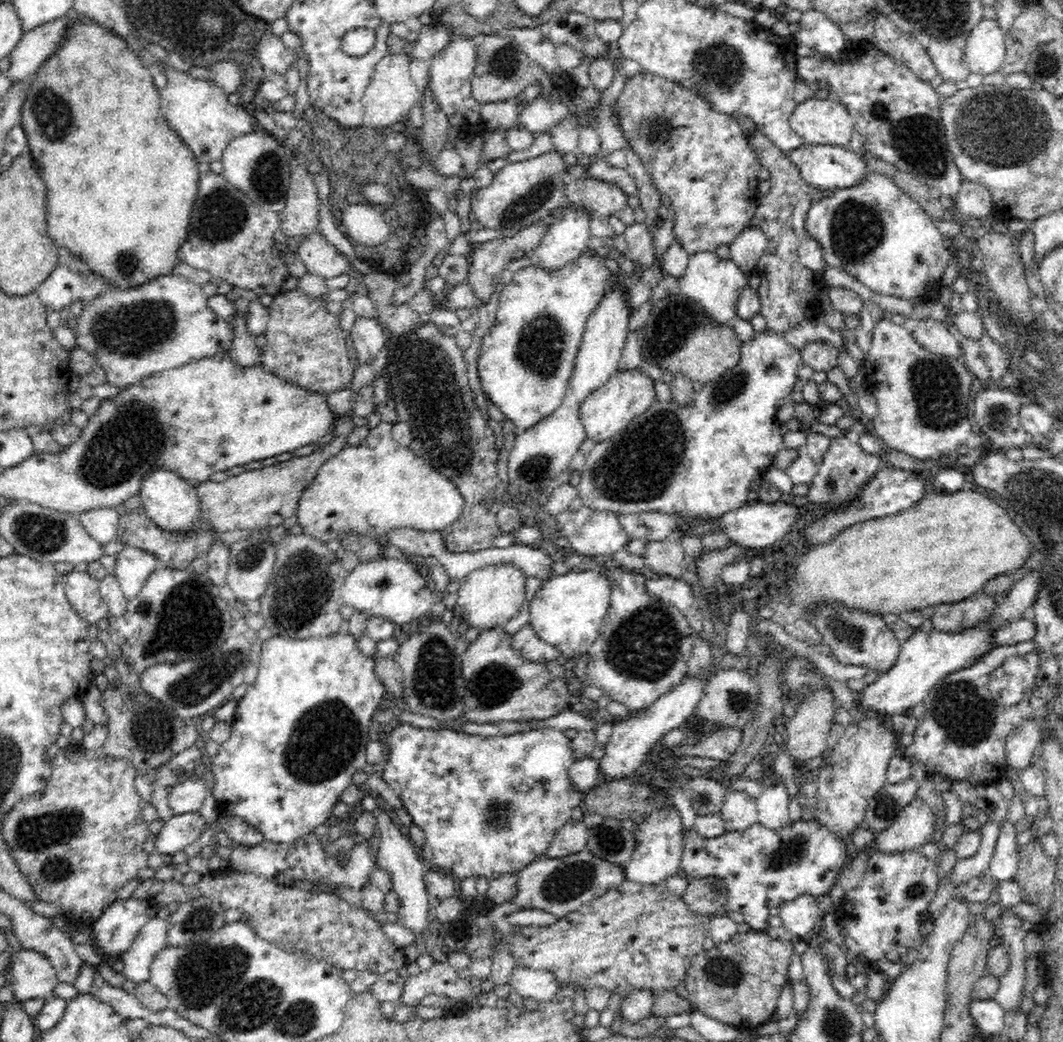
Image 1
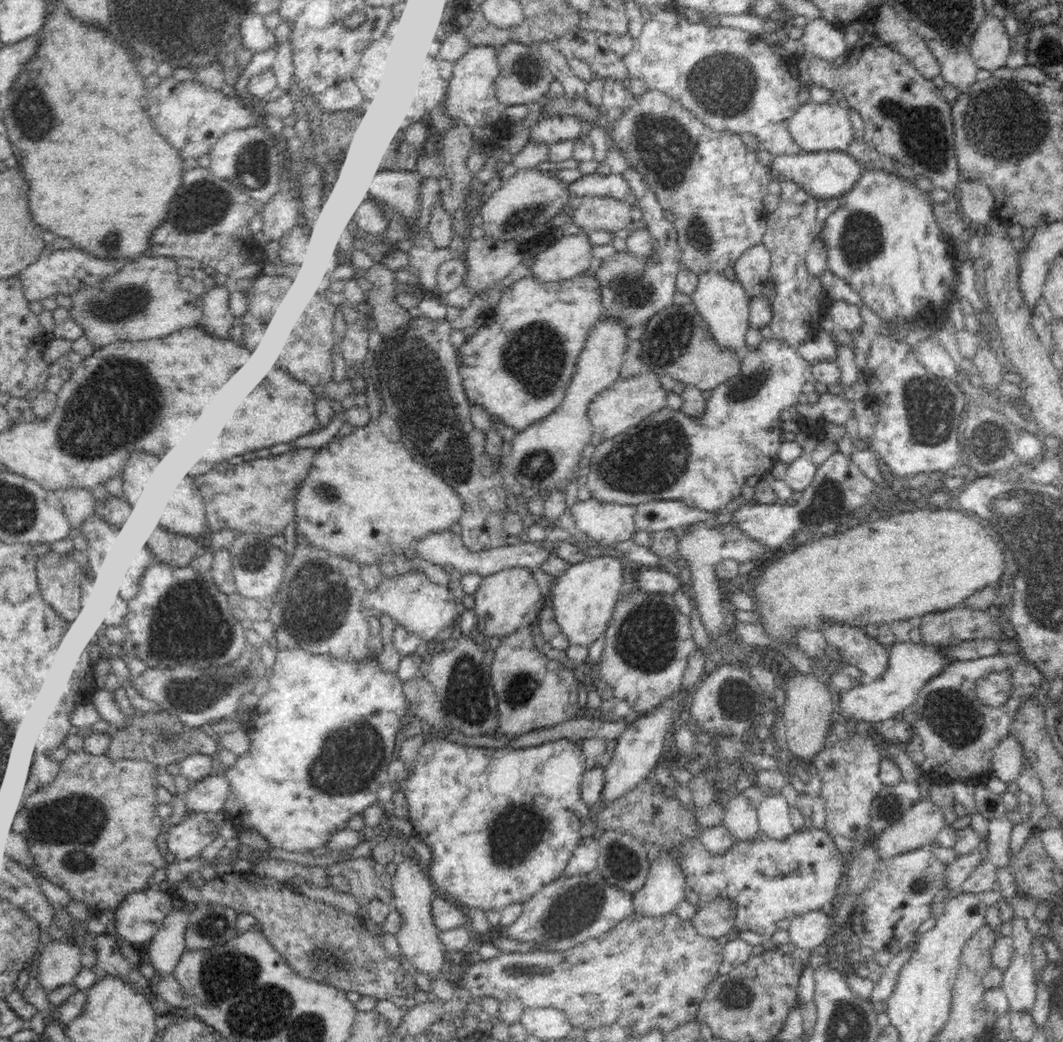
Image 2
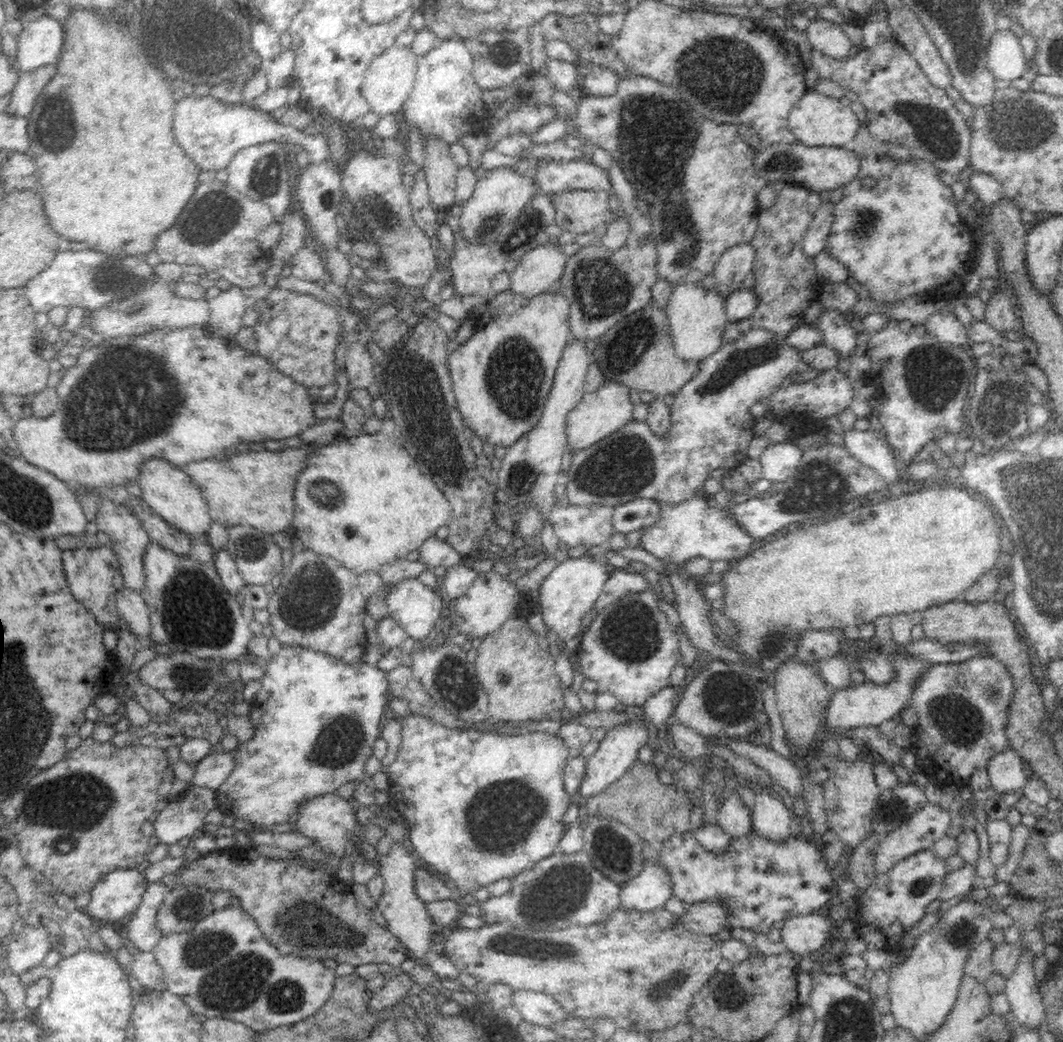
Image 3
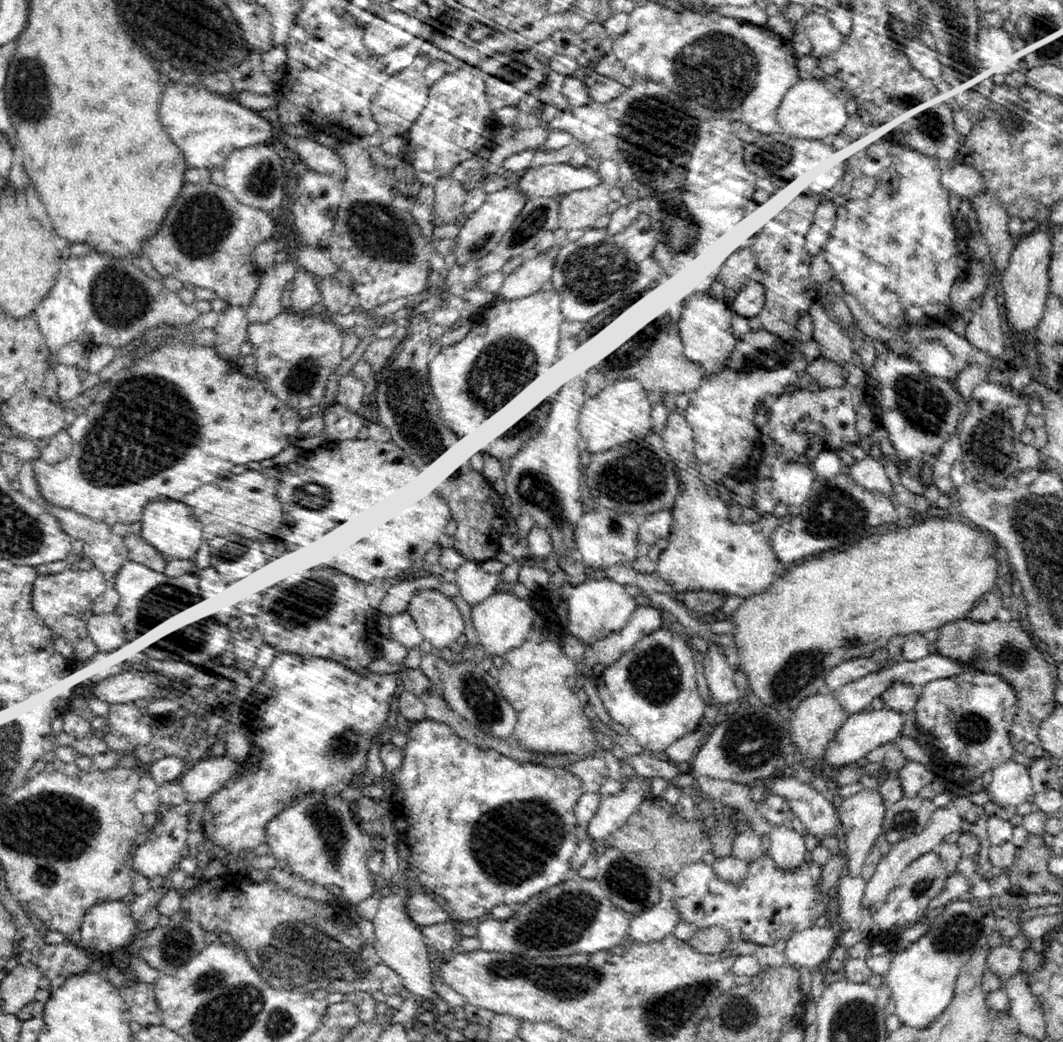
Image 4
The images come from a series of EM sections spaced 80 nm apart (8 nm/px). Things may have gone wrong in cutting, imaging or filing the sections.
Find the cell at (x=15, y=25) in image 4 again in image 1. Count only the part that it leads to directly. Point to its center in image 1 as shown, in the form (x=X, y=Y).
(x=39, y=1)

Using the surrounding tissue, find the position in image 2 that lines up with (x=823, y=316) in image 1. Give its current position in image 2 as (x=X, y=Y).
(x=827, y=333)

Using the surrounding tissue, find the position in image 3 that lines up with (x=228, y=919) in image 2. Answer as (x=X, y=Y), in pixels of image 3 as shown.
(x=209, y=893)

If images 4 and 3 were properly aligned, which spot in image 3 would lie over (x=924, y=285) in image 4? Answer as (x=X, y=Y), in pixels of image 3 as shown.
(x=935, y=266)

